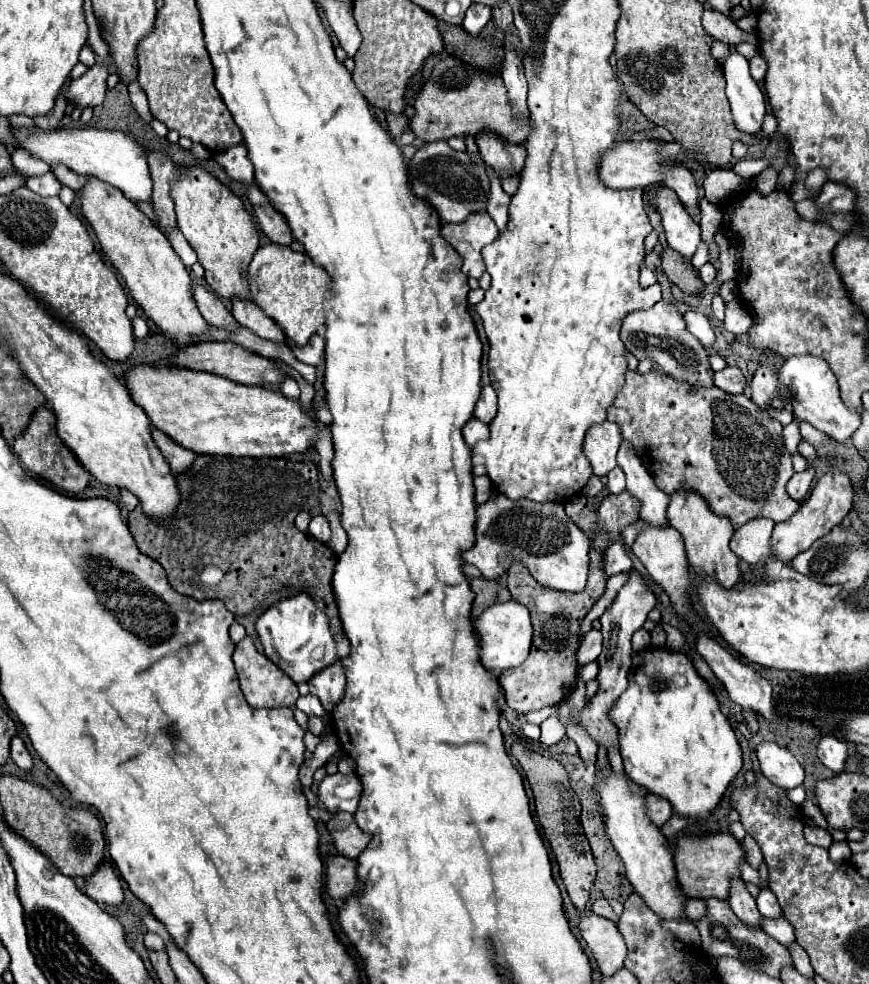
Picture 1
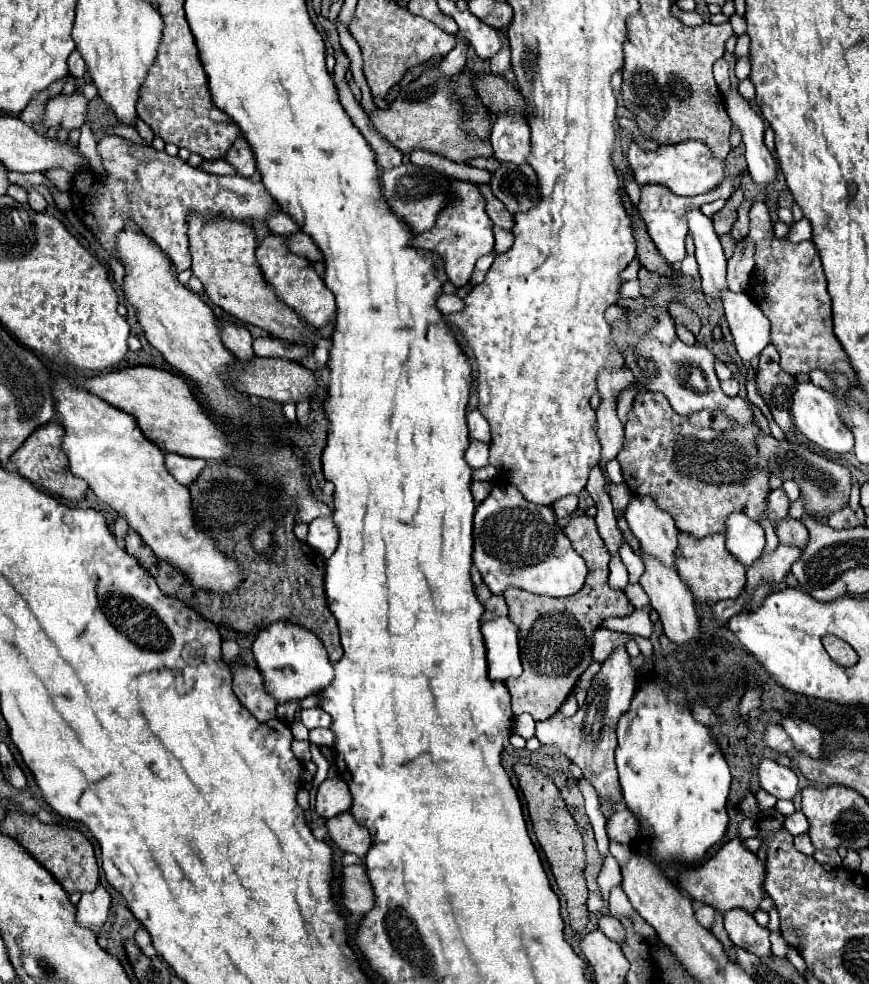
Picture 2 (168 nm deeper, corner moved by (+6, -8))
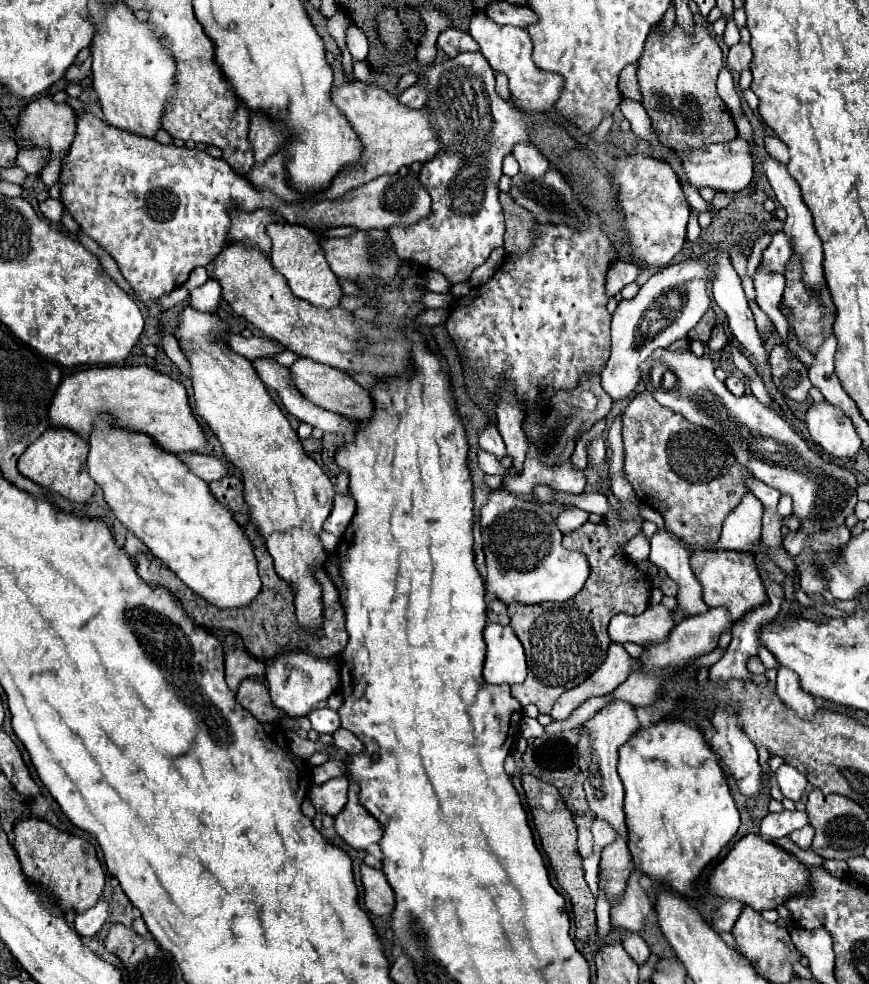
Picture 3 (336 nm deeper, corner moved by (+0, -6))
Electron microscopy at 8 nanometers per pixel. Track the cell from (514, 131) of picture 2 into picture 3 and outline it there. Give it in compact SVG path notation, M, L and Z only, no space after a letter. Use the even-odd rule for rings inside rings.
M517 142L511 154L517 158L521 172L527 176L543 176L549 168L549 160L531 142Z

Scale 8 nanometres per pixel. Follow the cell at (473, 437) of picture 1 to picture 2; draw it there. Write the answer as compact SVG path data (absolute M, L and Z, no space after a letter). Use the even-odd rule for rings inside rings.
M471 440L471 442L469 442L469 448L467 448L467 452L465 452L465 460L467 460L467 464L469 464L473 470L487 466L487 464L489 464L489 446L483 444L483 442Z

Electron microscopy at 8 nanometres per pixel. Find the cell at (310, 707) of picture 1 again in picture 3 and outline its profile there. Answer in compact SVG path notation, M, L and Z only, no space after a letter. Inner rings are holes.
M319 708L309 714L309 720L313 724L313 730L319 734L333 734L341 724L339 724L339 714L329 710L329 708Z

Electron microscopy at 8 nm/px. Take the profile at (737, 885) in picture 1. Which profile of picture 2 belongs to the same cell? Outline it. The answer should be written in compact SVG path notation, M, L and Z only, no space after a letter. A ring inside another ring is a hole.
M733 908L725 912L725 930L729 940L751 954L773 956L769 942L769 928L763 928L755 922L755 918L743 908Z

